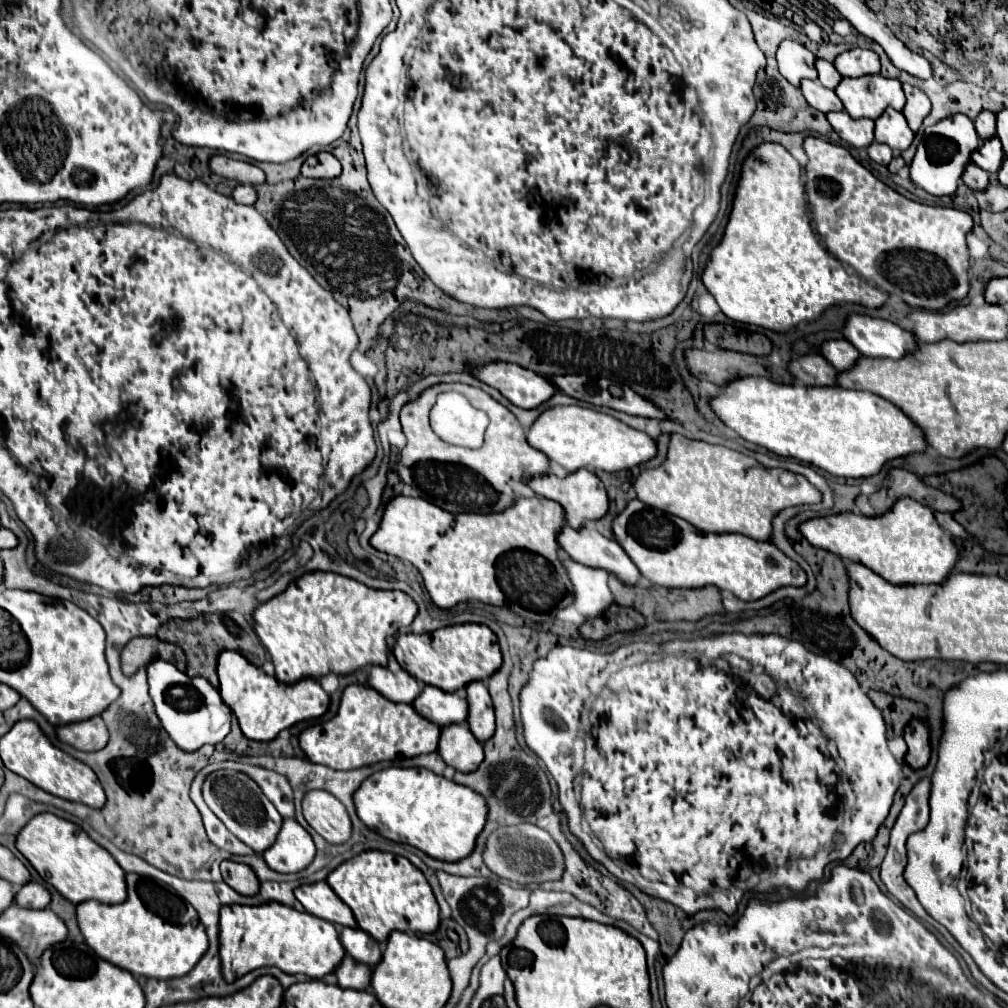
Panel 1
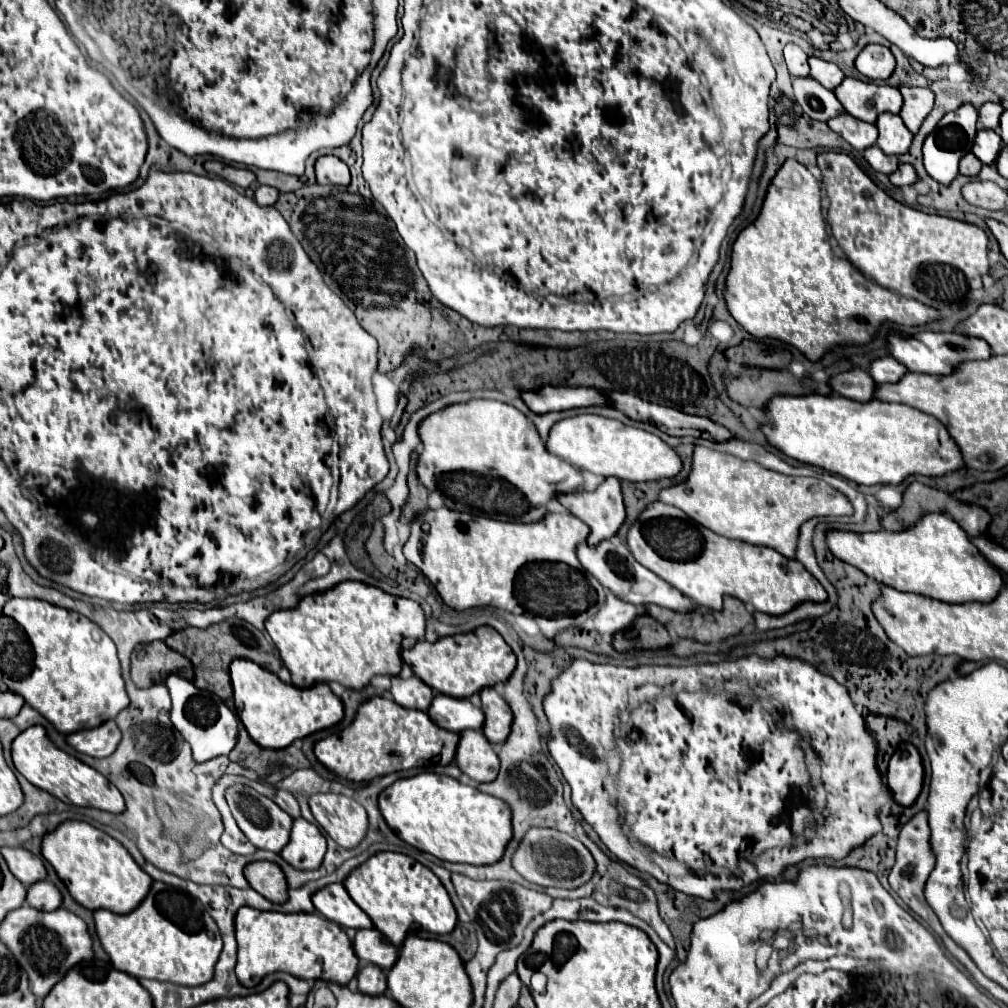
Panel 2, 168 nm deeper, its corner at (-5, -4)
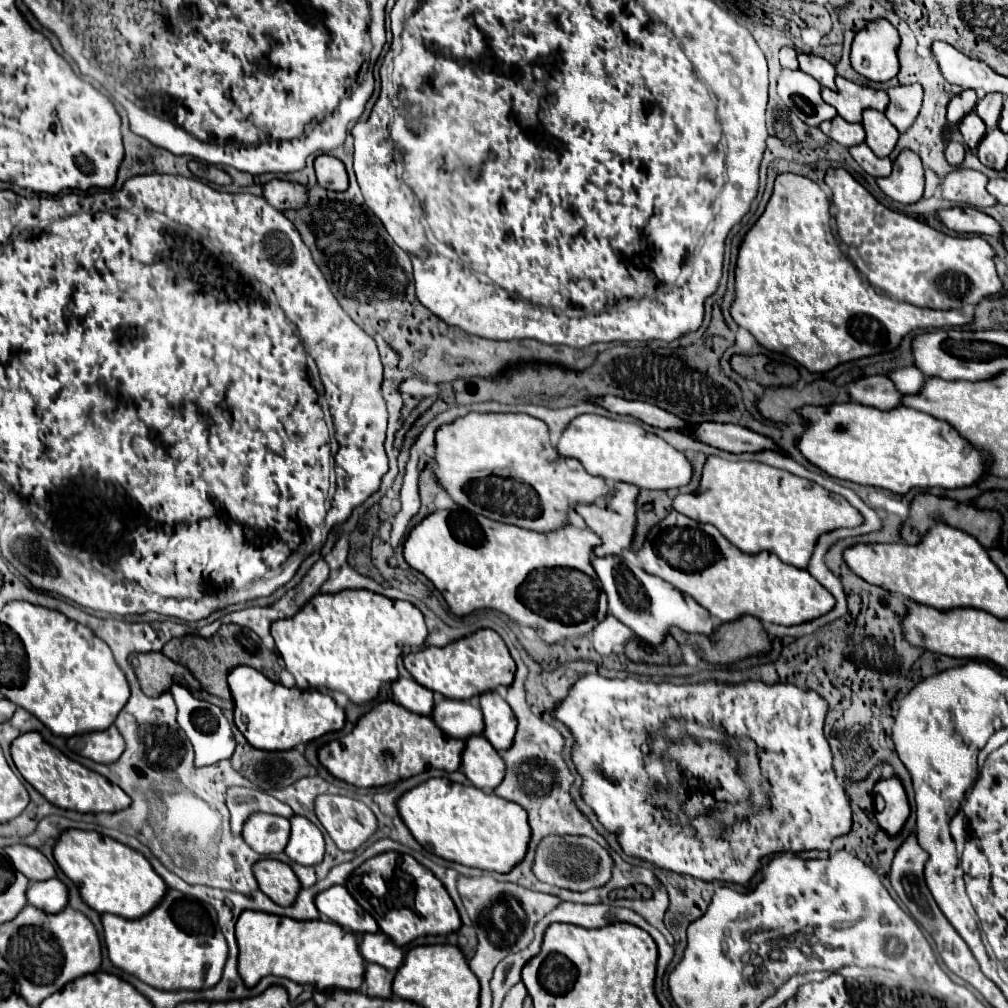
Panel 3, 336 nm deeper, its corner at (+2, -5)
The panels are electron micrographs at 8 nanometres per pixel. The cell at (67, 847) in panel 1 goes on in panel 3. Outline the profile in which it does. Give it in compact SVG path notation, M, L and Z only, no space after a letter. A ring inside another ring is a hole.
M74 828L66 830L56 840L52 854L54 854L58 868L80 888L82 900L100 914L108 912L108 914L116 914L122 918L138 918L138 916L144 916L146 912L150 912L150 908L154 908L154 904L158 904L156 900L162 898L162 892L166 892L166 884L152 870L150 862L140 852L136 852L108 836L100 836L98 832L86 832L86 830L74 830Z

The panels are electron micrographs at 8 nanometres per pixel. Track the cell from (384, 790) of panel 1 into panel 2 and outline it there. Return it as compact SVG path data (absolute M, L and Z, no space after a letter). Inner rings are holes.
M419 773L395 781L379 797L379 809L389 827L409 845L435 855L441 861L489 865L503 857L513 839L511 807L449 775Z

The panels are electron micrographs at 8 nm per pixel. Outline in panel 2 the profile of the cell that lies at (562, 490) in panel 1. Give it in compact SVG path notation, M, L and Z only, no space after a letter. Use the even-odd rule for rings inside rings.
M617 477L605 479L597 491L581 491L557 495L557 499L581 521L591 527L587 543L595 547L597 543L611 539L625 523L625 505L621 493L621 481Z

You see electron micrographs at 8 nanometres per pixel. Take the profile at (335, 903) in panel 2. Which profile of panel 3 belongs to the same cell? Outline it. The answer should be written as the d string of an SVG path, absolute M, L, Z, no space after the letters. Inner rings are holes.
M332 886L320 892L316 898L316 908L328 920L352 930L352 932L376 932L376 920L358 906L358 902L350 896L344 886Z

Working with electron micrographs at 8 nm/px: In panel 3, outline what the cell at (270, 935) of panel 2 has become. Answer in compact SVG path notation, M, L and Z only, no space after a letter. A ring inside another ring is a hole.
M246 910L240 914L236 922L236 942L238 942L238 974L242 976L246 986L256 986L260 978L274 974L274 976L284 976L290 978L298 984L310 984L316 990L326 988L342 988L342 990L358 990L362 984L362 972L364 972L364 960L358 952L358 944L352 932L346 928L334 924L334 922L324 922L324 920L294 920L286 916L276 916L268 912L254 912Z

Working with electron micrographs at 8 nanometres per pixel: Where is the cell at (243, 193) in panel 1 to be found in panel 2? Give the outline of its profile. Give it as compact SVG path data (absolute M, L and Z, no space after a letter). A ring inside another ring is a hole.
M259 185L255 189L255 201L259 205L275 205L279 199L279 189L269 187L269 185Z

